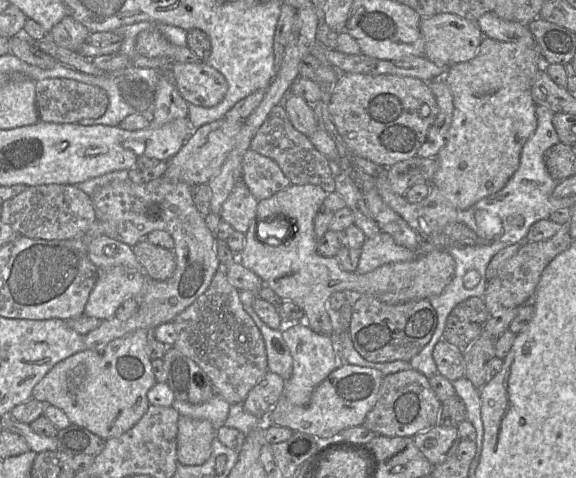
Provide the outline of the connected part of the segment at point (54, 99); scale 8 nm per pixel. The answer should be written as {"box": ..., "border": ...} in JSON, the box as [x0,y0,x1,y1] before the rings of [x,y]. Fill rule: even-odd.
{"box":[36,78,108,124],"border":[[[66,78],[36,81],[36,106],[40,121],[62,124],[99,118],[106,112],[108,103],[107,93],[95,85]]]}

